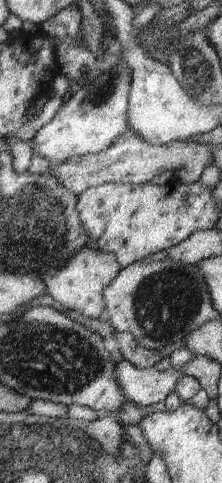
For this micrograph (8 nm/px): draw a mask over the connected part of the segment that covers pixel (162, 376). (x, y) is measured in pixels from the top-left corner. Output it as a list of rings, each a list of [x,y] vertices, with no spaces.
[[[127,360],[115,364],[113,370],[113,378],[125,401],[143,407],[165,400],[169,393],[175,392],[177,380],[182,376],[185,376],[185,372],[178,367],[169,365],[164,371],[155,367],[139,369],[131,366]]]

